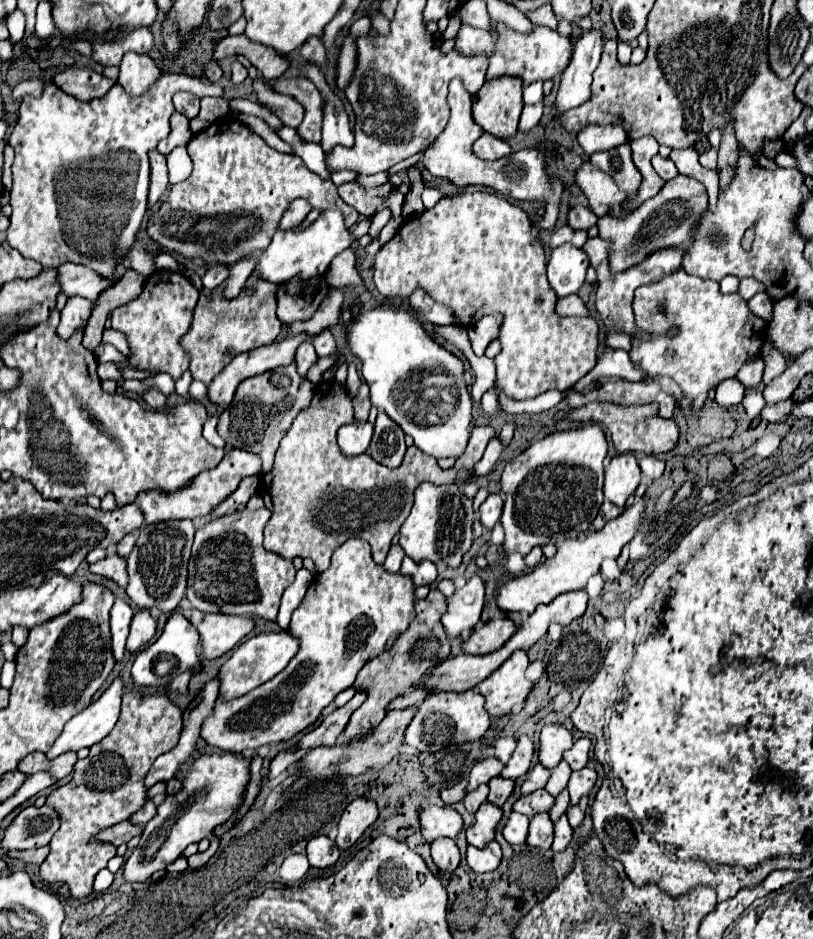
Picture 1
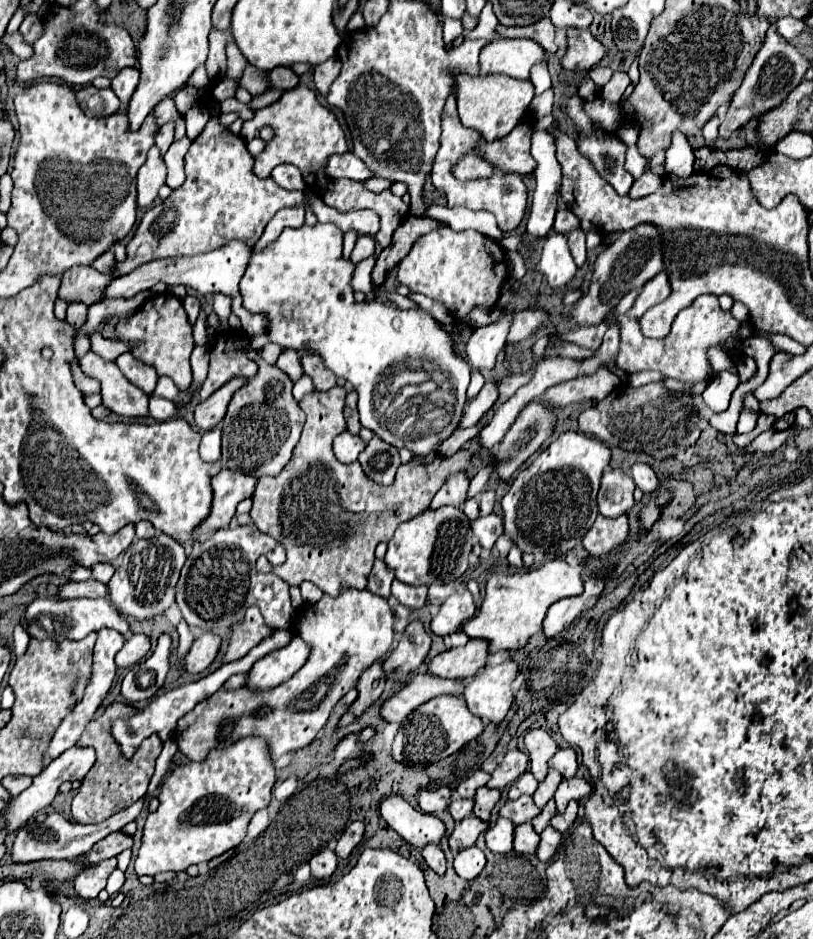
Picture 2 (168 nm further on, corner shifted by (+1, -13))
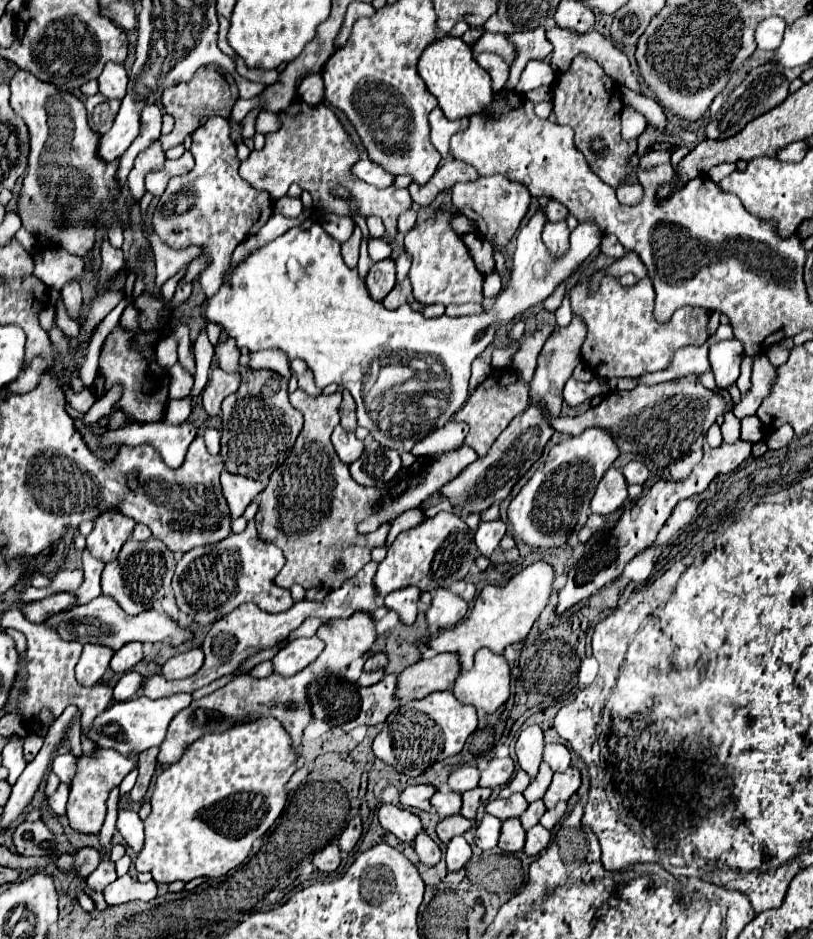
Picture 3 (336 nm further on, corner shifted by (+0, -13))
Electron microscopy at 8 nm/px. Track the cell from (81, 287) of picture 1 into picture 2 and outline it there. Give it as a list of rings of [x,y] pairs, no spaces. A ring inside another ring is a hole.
[[[233,241],[217,251],[211,251],[211,253],[205,253],[205,255],[193,255],[193,257],[175,257],[175,259],[157,259],[157,261],[151,261],[151,263],[145,263],[145,265],[139,265],[137,269],[133,269],[131,273],[127,275],[121,275],[121,277],[115,277],[109,281],[109,285],[105,287],[103,291],[103,299],[115,299],[115,297],[123,297],[123,299],[129,299],[133,295],[137,295],[139,291],[145,291],[145,289],[151,289],[155,283],[163,281],[167,285],[187,285],[203,295],[209,295],[209,293],[215,293],[215,291],[221,291],[225,295],[231,295],[233,297],[233,313],[239,317],[241,327],[244,332],[252,336],[260,336],[266,333],[267,319],[262,313],[251,314],[245,308],[241,307],[241,294],[237,289],[239,285],[239,279],[241,275],[245,273],[247,269],[247,263],[249,263],[249,255],[251,255],[251,247],[245,247],[245,243],[239,243],[239,241]]]

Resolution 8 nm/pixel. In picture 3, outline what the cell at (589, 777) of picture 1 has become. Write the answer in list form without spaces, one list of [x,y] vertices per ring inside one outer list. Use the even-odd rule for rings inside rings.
[[[568,767],[564,773],[554,773],[554,779],[544,793],[542,801],[546,809],[552,809],[558,801],[568,801],[580,787],[580,771],[576,767]]]

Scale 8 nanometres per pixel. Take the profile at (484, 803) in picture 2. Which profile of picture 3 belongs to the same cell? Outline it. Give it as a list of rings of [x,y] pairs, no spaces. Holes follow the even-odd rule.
[[[476,787],[476,789],[470,789],[466,793],[462,793],[462,809],[460,809],[460,815],[466,817],[466,819],[474,819],[476,817],[476,809],[488,801],[490,797],[490,789],[482,789],[482,787]]]

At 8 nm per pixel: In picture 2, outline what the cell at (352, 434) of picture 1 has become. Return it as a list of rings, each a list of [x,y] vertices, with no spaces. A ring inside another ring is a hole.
[[[349,431],[347,433],[341,433],[335,437],[333,441],[333,451],[337,455],[337,459],[341,463],[353,463],[359,459],[359,455],[363,453],[365,449],[365,441],[359,437],[359,435],[351,435]]]

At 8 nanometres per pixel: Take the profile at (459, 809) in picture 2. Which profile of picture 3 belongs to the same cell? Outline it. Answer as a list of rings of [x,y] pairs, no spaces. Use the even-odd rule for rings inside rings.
[[[436,791],[432,797],[432,809],[440,817],[456,815],[456,813],[460,813],[460,807],[462,807],[462,799],[454,791]]]

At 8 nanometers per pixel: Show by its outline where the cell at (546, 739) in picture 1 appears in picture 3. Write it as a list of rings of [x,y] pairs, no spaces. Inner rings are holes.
[[[538,725],[526,727],[518,741],[516,741],[516,763],[520,769],[524,769],[532,779],[538,773],[538,765],[542,761],[542,749],[544,749],[544,735]]]

